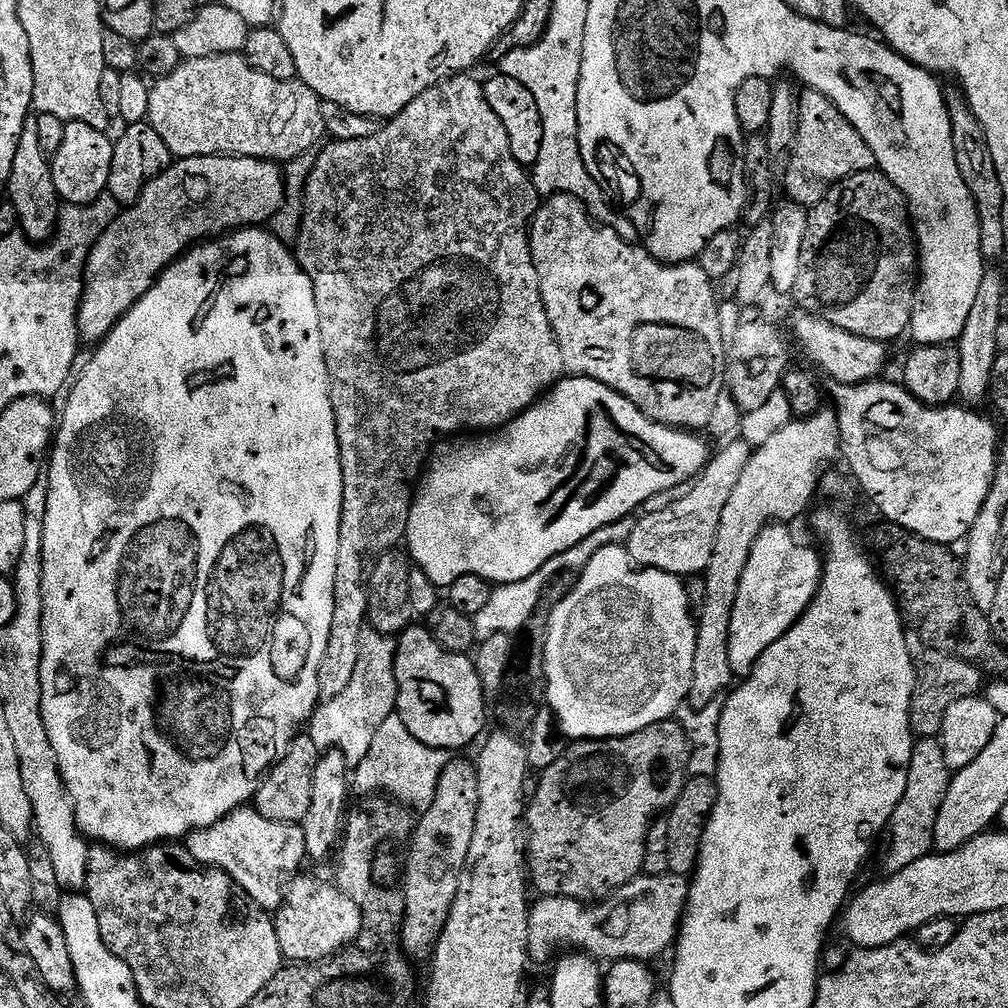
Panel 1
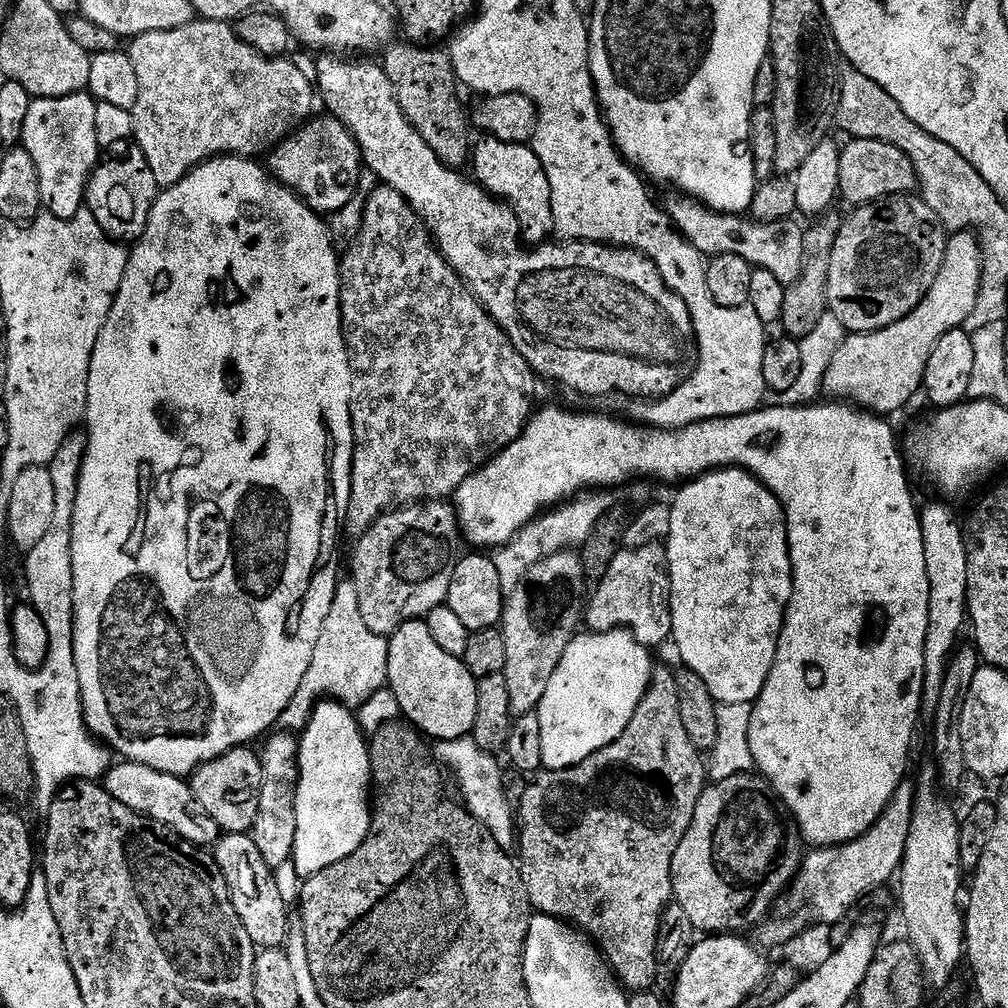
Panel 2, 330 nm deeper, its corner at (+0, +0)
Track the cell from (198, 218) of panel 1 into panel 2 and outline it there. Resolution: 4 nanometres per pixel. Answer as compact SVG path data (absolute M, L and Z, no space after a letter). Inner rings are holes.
M330 114L317 115L276 145L267 157L267 171L307 202L318 214L341 212L361 191L362 161L356 139Z

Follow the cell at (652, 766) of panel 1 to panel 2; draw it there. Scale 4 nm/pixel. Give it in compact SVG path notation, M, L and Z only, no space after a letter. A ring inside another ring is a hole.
M660 667L653 671L647 694L642 698L638 710L634 710L634 718L630 718L630 726L624 728L617 740L611 741L602 750L598 750L590 758L575 764L572 768L563 768L557 772L540 770L531 777L531 780L532 785L525 790L524 797L520 800L520 808L518 804L518 849L520 848L518 867L528 891L528 901L532 903L537 913L553 916L587 933L607 961L613 975L629 993L655 989L657 987L656 943L659 938L660 919L664 909L674 900L672 894L674 850L678 850L678 842L682 842L694 818L694 806L698 806L698 798L706 787L706 764L702 759L702 752L696 748L686 734L685 727L682 726L675 671L672 668Z

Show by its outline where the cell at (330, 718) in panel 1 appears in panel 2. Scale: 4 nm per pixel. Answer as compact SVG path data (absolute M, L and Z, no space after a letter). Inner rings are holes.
M350 578L341 579L335 590L334 602L331 603L330 613L327 614L322 624L322 631L318 636L318 643L314 648L314 656L311 659L310 667L302 678L298 691L294 694L290 704L280 715L277 727L281 731L289 731L291 725L293 731L302 732L312 717L312 712L320 699L328 697L333 701L343 704L353 710L365 704L371 694L376 693L380 688L387 685L388 678L388 640L380 635L374 634L366 622L362 619L362 612L358 607L358 590Z

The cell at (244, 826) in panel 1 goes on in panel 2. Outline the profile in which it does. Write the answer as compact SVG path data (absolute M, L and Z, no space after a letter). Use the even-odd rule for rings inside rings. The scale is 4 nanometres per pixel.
M120 762L111 767L107 775L103 777L102 787L114 799L122 802L122 806L130 806L130 810L147 816L155 824L169 828L173 834L189 840L194 845L212 846L222 836L219 826L205 812L197 809L192 799L191 787L179 776L172 776L169 772L160 772L145 764Z

